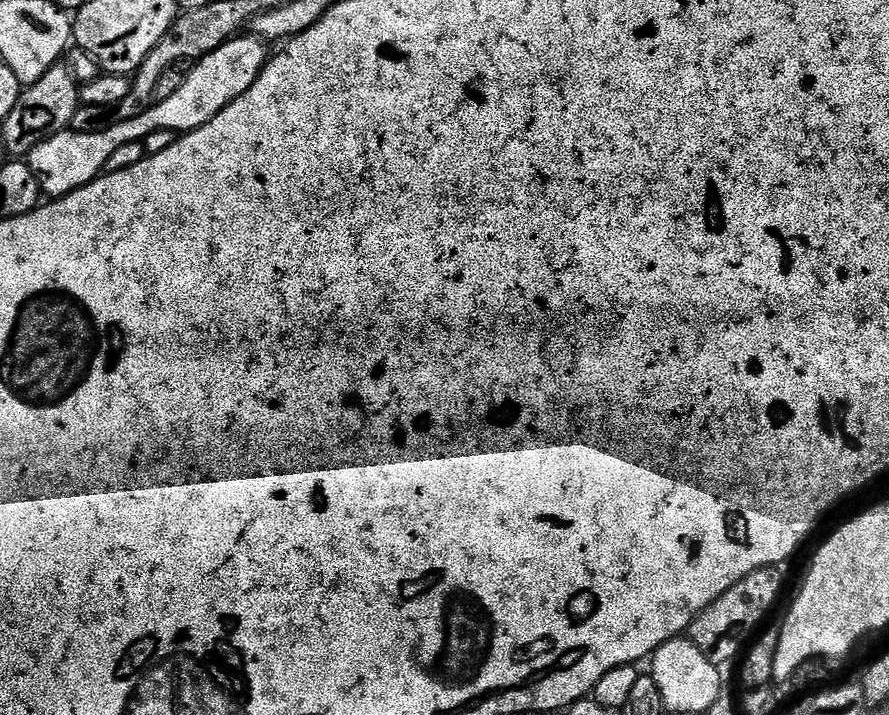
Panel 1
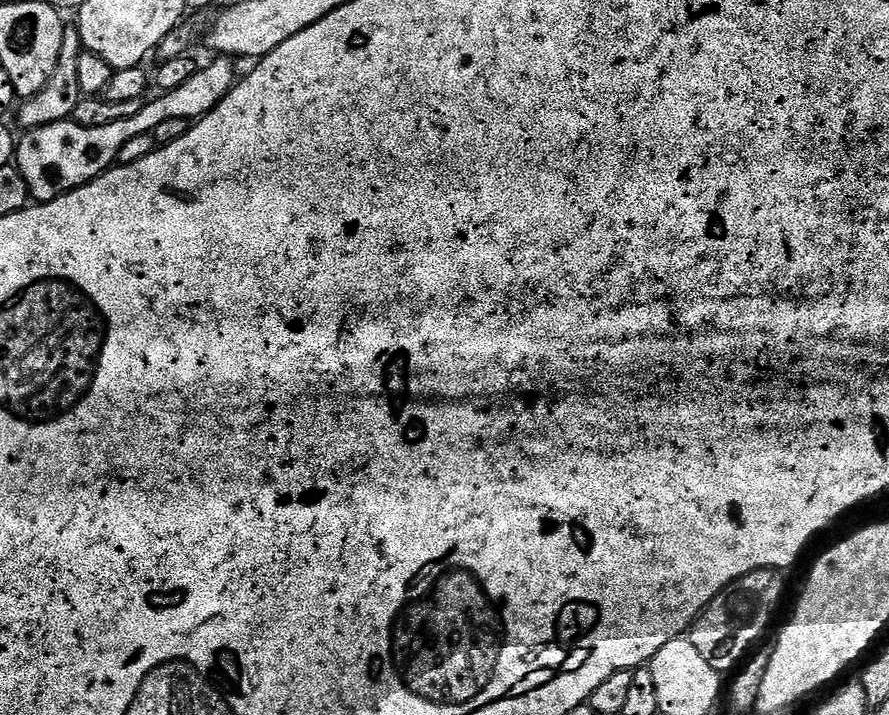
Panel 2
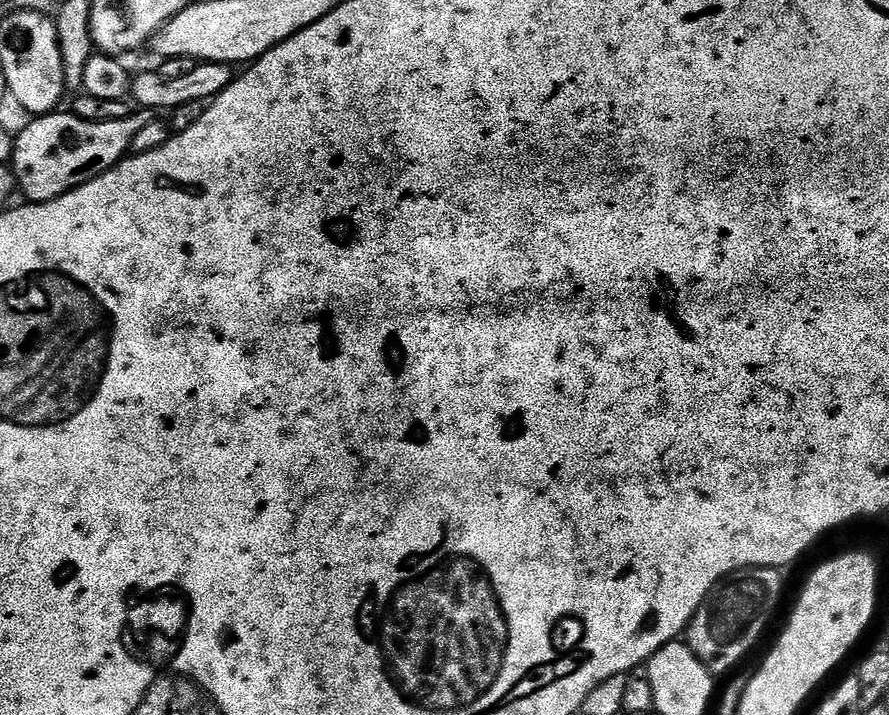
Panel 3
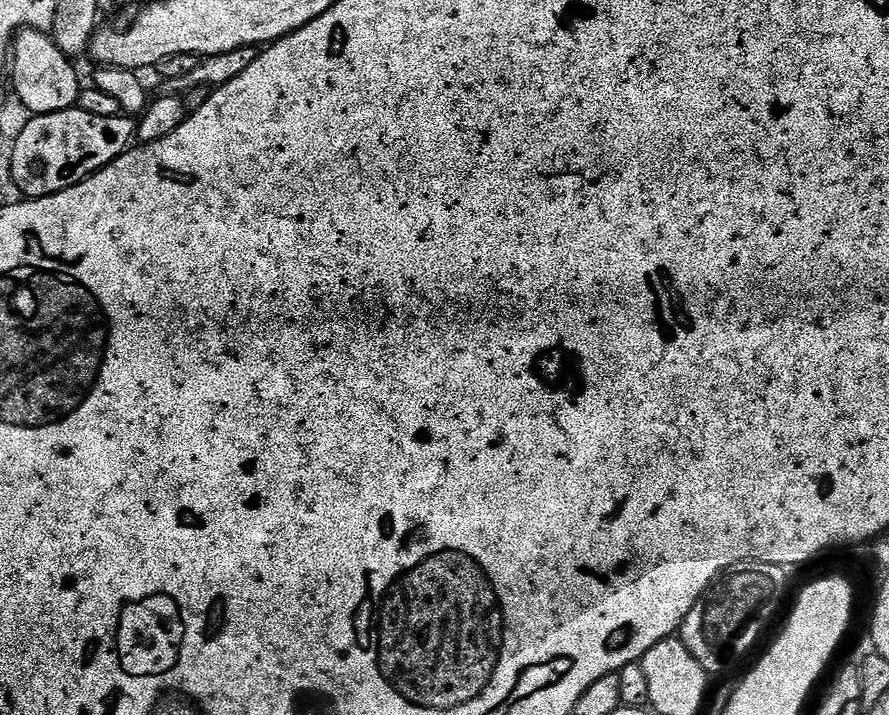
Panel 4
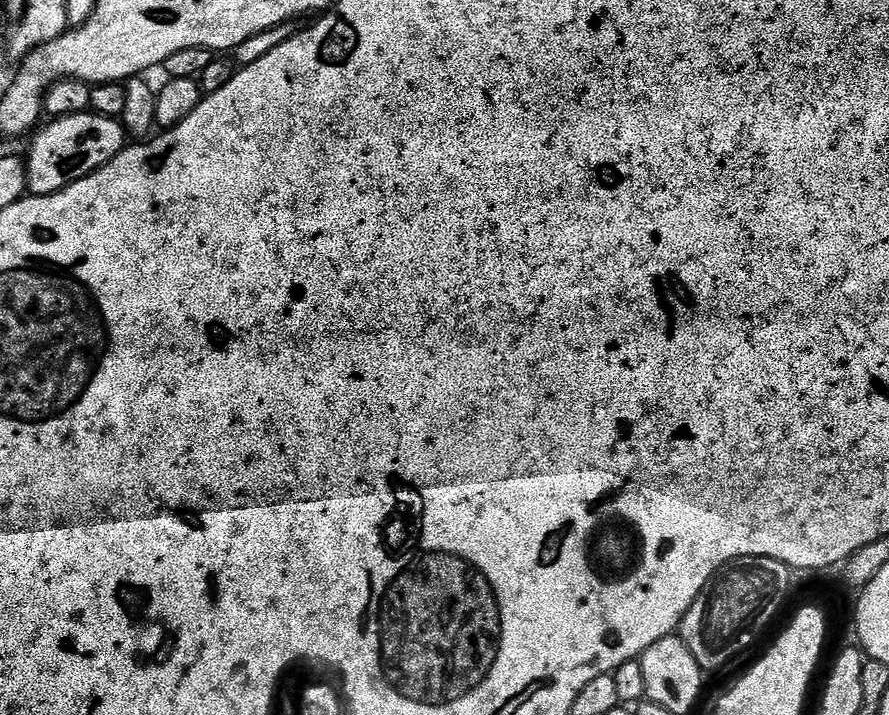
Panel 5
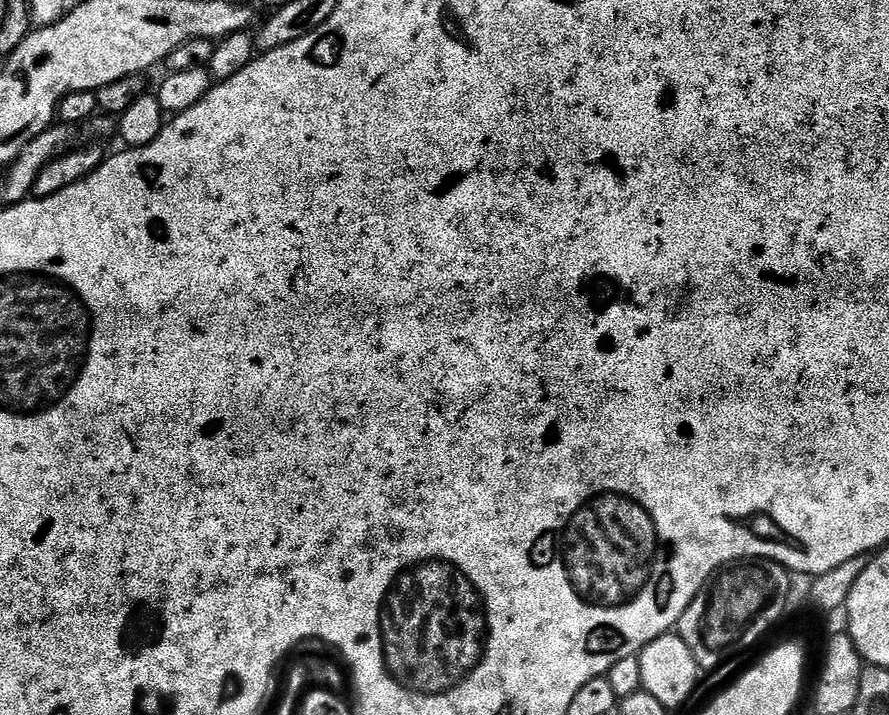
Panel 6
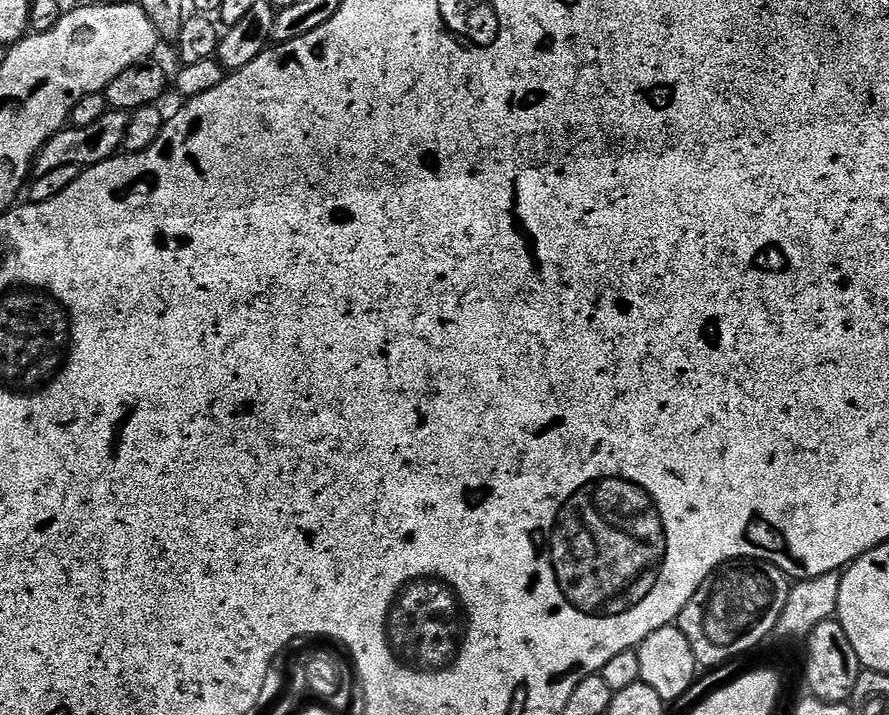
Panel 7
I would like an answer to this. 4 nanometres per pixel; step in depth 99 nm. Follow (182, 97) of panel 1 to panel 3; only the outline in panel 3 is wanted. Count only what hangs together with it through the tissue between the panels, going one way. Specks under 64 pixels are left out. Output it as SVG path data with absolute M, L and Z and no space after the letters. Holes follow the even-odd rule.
M57 110L46 116L37 116L29 119L28 125L21 130L20 136L15 137L12 145L12 159L10 167L16 178L16 187L22 193L23 199L33 204L45 204L47 200L58 198L78 186L82 186L87 180L102 175L114 165L129 155L134 134L142 130L154 118L153 113L148 110L133 111L126 118L117 120L83 120L73 116L71 111Z

